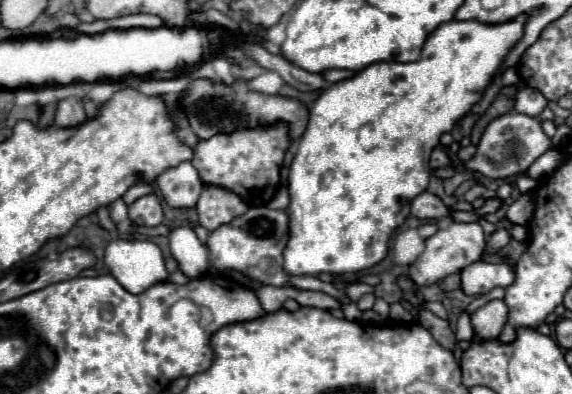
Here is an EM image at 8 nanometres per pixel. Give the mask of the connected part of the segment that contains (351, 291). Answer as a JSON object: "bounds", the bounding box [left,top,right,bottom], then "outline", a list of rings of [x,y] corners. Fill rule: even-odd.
{"bounds":[346,283,374,302],"outline":[[[352,283],[346,289],[346,295],[351,301],[356,302],[362,295],[373,293],[374,287],[365,283]]]}

